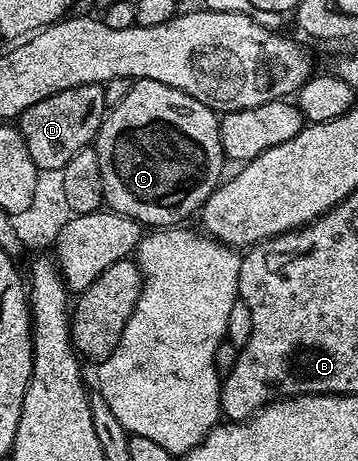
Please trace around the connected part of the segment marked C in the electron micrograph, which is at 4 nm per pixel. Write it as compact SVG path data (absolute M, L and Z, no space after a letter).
M148 78L132 81L129 94L106 111L93 143L101 160L104 203L115 213L129 216L147 228L175 228L186 223L183 221L202 207L224 177L219 119L220 115L201 104L201 100L169 84Z

